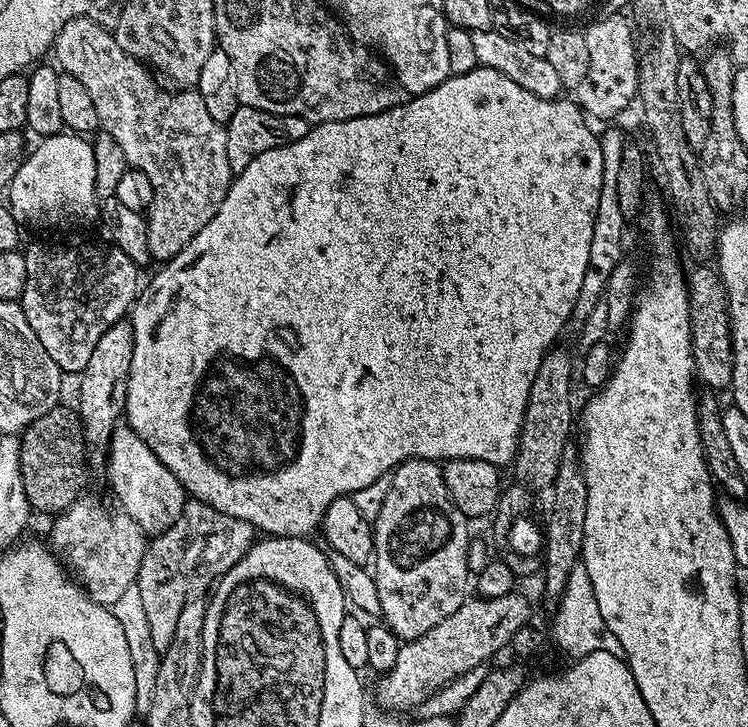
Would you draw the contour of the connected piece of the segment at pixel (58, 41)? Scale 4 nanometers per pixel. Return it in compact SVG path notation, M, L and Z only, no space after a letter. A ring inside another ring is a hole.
M86 14L62 26L54 41L54 56L55 52L59 71L72 76L86 88L99 127L109 132L114 142L122 148L129 165L150 178L152 204L146 213L150 250L157 261L171 260L179 254L182 246L186 246L186 242L190 242L190 238L194 238L194 234L198 234L198 230L202 230L202 226L206 226L206 222L218 214L218 206L222 206L228 187L232 185L234 173L230 160L226 158L225 125L210 118L206 102L202 102L199 92L180 90L177 96L159 92L152 81L153 73L141 66L134 57L127 56L118 46L115 35L109 29L95 24Z

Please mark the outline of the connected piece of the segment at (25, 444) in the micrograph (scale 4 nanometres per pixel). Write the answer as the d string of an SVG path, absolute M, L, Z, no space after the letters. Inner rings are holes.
M75 407L51 408L42 418L23 429L20 439L22 486L29 509L63 514L73 502L81 499L80 491L88 480L88 448L84 445L84 421ZM76 452L76 457L70 457ZM63 472L68 472L63 476Z

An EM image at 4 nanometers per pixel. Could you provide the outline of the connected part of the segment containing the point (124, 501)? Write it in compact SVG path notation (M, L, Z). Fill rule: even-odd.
M129 426L113 428L110 443L112 445L108 448L108 480L112 483L113 490L120 492L119 505L123 512L145 534L165 533L175 525L172 523L183 510L186 510L184 487L173 472L166 470L166 466L154 454L152 445L144 442L135 429Z

